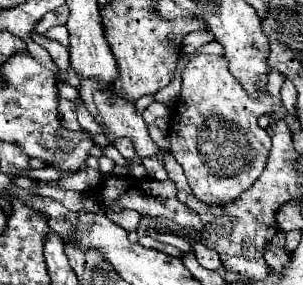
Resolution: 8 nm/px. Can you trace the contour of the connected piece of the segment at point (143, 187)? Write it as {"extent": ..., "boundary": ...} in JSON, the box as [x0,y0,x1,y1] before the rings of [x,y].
{"extent":[61,177,201,229],"boundary":[[[125,177],[125,179],[107,179],[101,183],[99,191],[95,197],[87,197],[83,199],[79,193],[69,191],[65,199],[61,199],[65,203],[67,209],[73,211],[105,211],[105,209],[135,209],[141,215],[157,215],[157,217],[165,217],[171,219],[173,223],[177,223],[179,227],[193,227],[193,229],[201,229],[201,219],[197,217],[197,213],[193,213],[187,205],[183,205],[177,199],[177,187],[173,185],[173,181],[165,179],[165,181],[157,181],[151,177],[143,177],[143,179],[133,179],[133,177]]]}

